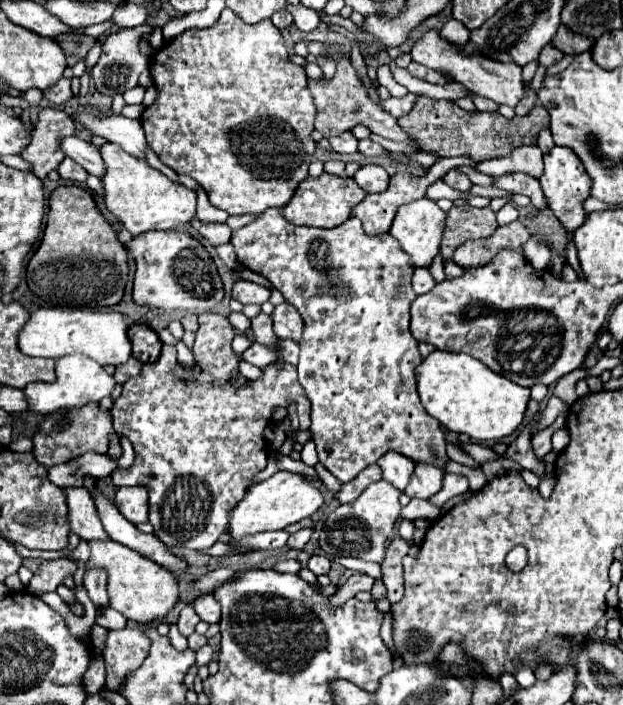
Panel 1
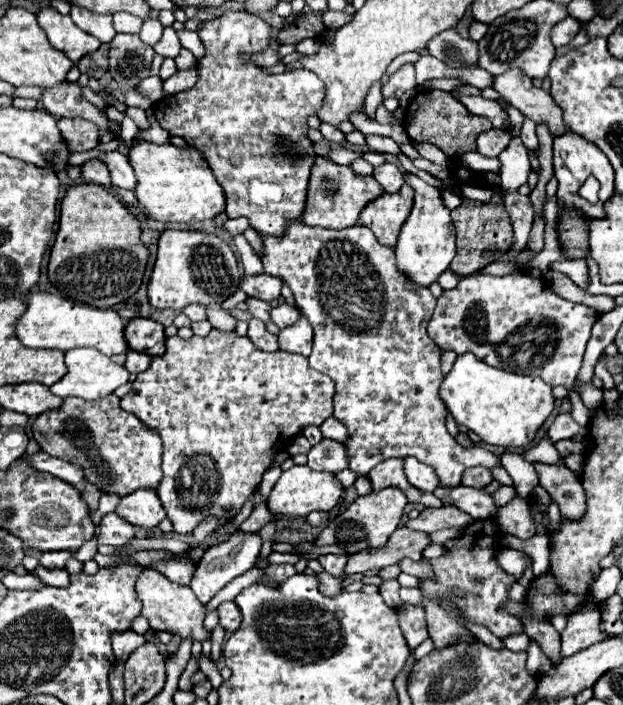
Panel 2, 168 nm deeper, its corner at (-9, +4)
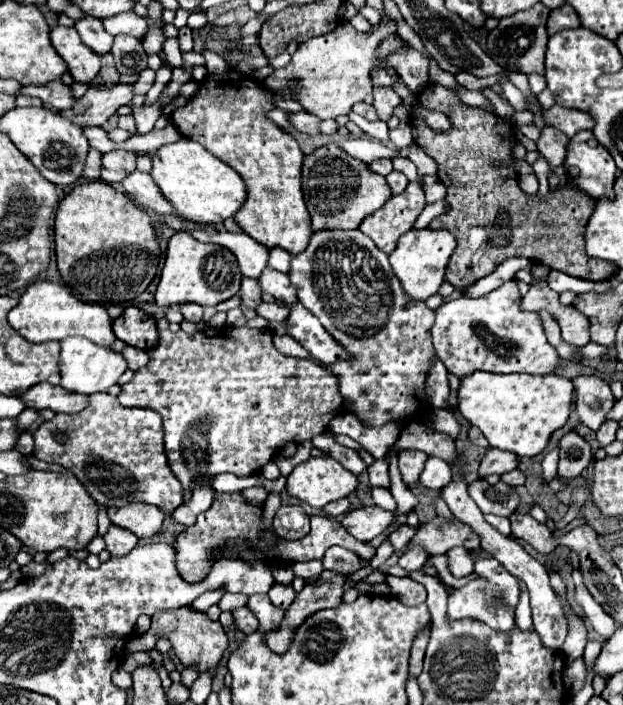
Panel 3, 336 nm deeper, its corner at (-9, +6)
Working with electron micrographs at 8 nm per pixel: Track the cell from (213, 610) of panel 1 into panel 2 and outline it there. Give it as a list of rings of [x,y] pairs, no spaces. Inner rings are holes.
[[[232,601],[218,605],[218,617],[220,617],[220,625],[226,631],[236,631],[236,627],[240,625],[240,611]]]

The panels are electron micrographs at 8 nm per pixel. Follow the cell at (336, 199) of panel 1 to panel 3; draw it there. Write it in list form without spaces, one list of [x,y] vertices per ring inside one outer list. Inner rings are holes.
[[[336,143],[318,147],[304,157],[302,163],[302,193],[312,217],[312,229],[358,229],[360,223],[376,209],[380,209],[392,191],[382,175],[374,173],[366,163],[354,159]]]

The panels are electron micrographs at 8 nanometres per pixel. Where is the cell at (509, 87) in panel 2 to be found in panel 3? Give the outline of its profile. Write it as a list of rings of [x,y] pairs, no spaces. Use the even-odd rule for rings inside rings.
[[[554,105],[552,109],[544,109],[544,121],[548,125],[558,127],[568,137],[574,137],[578,131],[592,129],[596,125],[592,115],[588,115],[584,111],[578,111],[578,109],[560,107],[560,105]]]

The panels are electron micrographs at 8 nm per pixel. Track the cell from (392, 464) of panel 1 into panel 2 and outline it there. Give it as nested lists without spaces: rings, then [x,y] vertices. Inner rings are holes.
[[[404,457],[404,473],[408,481],[420,491],[434,491],[438,485],[434,469],[428,467],[426,463],[420,463],[414,457]]]

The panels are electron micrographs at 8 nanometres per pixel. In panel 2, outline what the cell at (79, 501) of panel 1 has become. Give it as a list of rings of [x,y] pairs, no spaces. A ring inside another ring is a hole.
[[[106,513],[98,525],[98,543],[102,545],[124,545],[134,537],[134,529],[128,521],[118,517],[116,513]]]

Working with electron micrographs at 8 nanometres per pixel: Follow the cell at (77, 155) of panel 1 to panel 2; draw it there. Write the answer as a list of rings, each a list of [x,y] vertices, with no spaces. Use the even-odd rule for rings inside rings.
[[[108,151],[108,153],[100,153],[100,155],[102,155],[102,161],[106,163],[106,167],[110,171],[112,185],[122,187],[122,189],[134,189],[136,175],[134,175],[128,159],[120,151]]]

